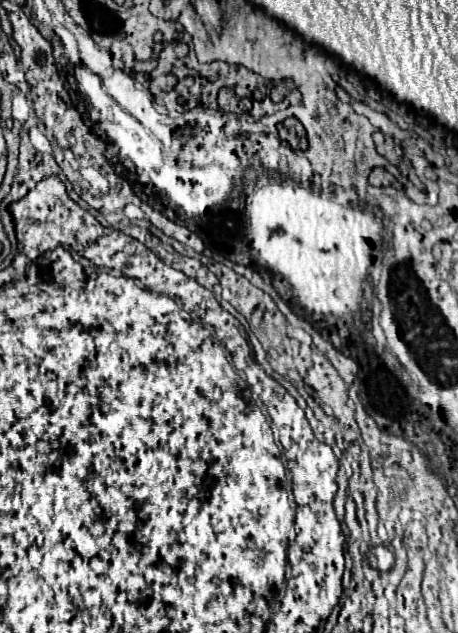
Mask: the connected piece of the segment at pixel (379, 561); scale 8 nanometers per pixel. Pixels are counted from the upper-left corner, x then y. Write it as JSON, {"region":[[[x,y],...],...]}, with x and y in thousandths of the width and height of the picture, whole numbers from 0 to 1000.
{"region":[[[830,859],[830,863],[808,866],[803,888],[808,888],[812,897],[821,897],[830,904],[843,904],[843,900],[852,900],[860,894],[860,878],[856,878],[856,872],[843,863]]]}

